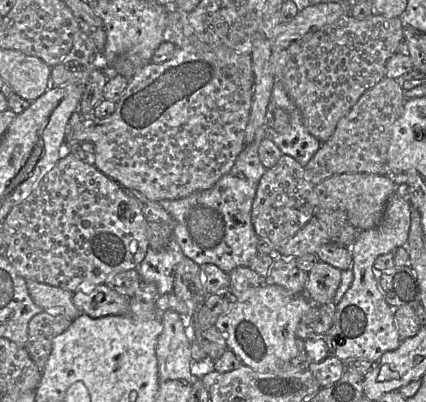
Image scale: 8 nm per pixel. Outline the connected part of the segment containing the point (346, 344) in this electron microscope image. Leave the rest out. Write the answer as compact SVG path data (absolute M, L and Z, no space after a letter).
M396 187L396 192L387 202L381 223L372 229L358 232L350 248L352 254L353 281L342 299L336 305L334 323L325 335L330 354L336 356L342 362L351 359L364 359L377 362L385 352L396 350L401 343L395 325L395 310L387 303L380 290L378 273L375 272L373 264L380 255L389 252L394 253L398 247L407 244L410 230L410 210L410 202L404 200L397 193Z

